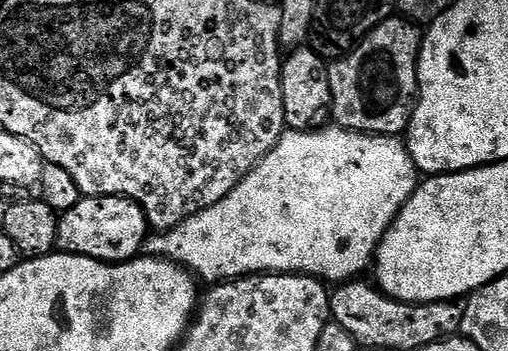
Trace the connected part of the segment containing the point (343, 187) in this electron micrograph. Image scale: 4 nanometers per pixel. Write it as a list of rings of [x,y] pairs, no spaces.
[[[330,126],[320,131],[284,130],[274,149],[240,179],[226,197],[166,233],[148,234],[142,254],[156,259],[168,258],[186,267],[202,282],[204,279],[207,285],[260,273],[310,275],[331,285],[362,276],[359,274],[372,266],[379,242],[391,228],[391,222],[419,186],[421,172],[415,168],[402,138],[364,135],[362,131]]]

